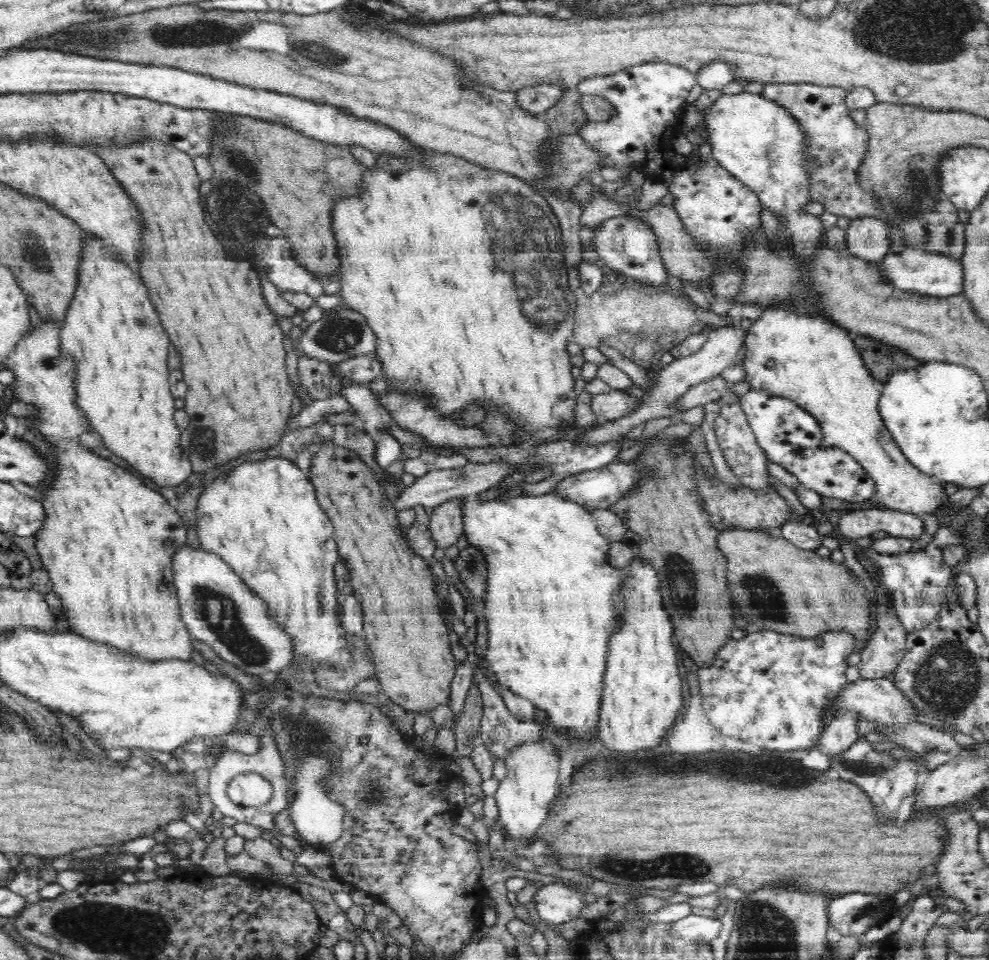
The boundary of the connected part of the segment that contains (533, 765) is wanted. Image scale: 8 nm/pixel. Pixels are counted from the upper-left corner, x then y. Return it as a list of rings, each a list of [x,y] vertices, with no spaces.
[[[542,739],[524,742],[508,754],[505,760],[507,775],[495,792],[498,816],[504,830],[508,831],[508,843],[524,841],[544,825],[548,817],[548,804],[556,792],[559,756],[550,741]]]

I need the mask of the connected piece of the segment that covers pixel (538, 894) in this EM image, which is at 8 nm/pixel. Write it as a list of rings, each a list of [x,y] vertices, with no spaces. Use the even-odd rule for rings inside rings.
[[[562,883],[548,884],[539,890],[530,890],[524,896],[534,898],[538,916],[548,923],[562,924],[580,918],[582,908],[587,906],[582,892]]]

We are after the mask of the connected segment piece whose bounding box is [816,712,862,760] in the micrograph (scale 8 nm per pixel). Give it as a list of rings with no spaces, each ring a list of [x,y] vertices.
[[[844,712],[829,719],[824,732],[820,734],[816,747],[826,754],[828,760],[846,750],[858,736],[858,722],[862,718],[852,712]]]

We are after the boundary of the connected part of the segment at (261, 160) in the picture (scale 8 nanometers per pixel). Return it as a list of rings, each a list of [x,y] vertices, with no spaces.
[[[217,113],[217,126],[212,137],[212,151],[207,158],[218,178],[230,180],[240,188],[256,192],[264,208],[268,210],[270,220],[282,229],[283,236],[289,240],[300,266],[312,274],[326,277],[340,274],[337,244],[332,232],[332,206],[338,198],[348,198],[360,190],[361,179],[367,168],[350,152],[349,147],[319,141],[308,137],[290,127],[270,124],[258,118],[250,118],[233,113]]]

